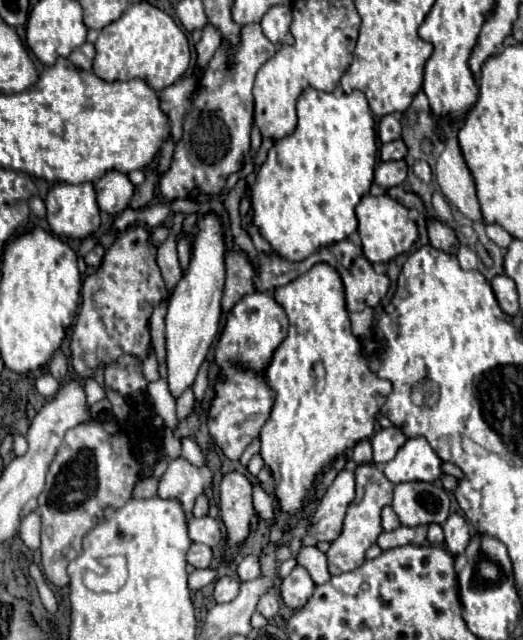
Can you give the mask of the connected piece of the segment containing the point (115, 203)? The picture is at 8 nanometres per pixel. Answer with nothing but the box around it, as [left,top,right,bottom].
[94,172,134,216]

